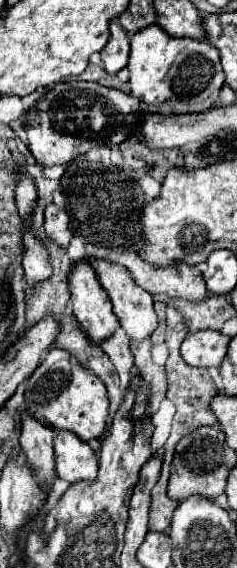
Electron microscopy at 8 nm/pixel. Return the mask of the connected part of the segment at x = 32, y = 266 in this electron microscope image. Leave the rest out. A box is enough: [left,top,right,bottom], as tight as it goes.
[22,231,52,285]

